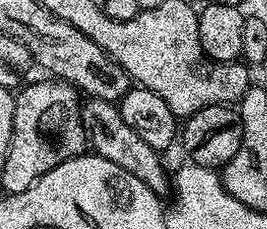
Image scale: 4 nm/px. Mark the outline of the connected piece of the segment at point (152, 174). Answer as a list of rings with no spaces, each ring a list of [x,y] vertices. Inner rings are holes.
[[[85,99],[80,105],[80,121],[86,133],[87,143],[95,155],[114,162],[114,166],[122,166],[122,170],[146,182],[146,186],[150,186],[150,190],[154,190],[156,196],[167,197],[167,192],[169,195],[170,172],[164,169],[164,164],[160,161],[161,153],[156,152],[137,132],[130,130],[130,126],[126,126],[119,107],[113,101]]]

